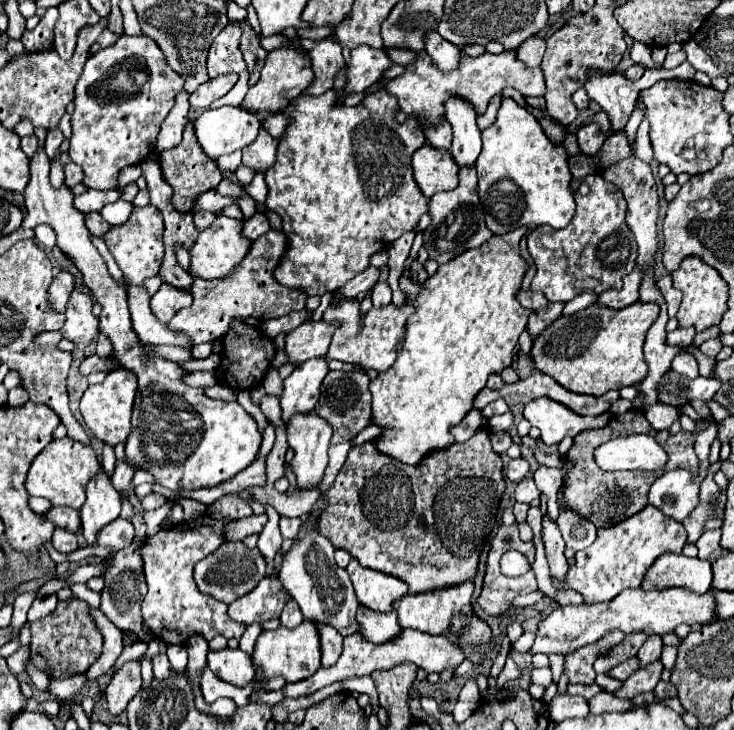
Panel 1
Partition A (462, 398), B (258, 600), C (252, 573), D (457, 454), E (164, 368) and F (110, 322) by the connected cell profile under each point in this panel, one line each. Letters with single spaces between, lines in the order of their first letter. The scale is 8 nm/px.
A
B
C
D
E F

